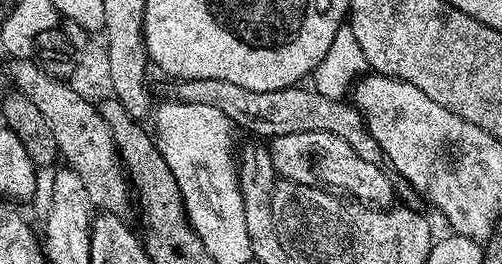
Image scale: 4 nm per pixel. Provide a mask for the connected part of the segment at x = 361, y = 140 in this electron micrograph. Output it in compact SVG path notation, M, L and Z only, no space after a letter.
M224 78L171 79L169 83L169 99L196 102L196 106L213 106L237 127L239 124L244 131L251 132L254 135L251 137L269 142L280 134L308 134L308 130L320 130L344 138L344 142L348 142L348 146L352 146L352 150L356 150L360 158L373 164L379 163L378 143L372 139L370 132L366 129L366 122L362 119L361 112L354 107L353 103L345 99L325 97L310 86L295 86L267 92L244 90L244 86L235 86Z

